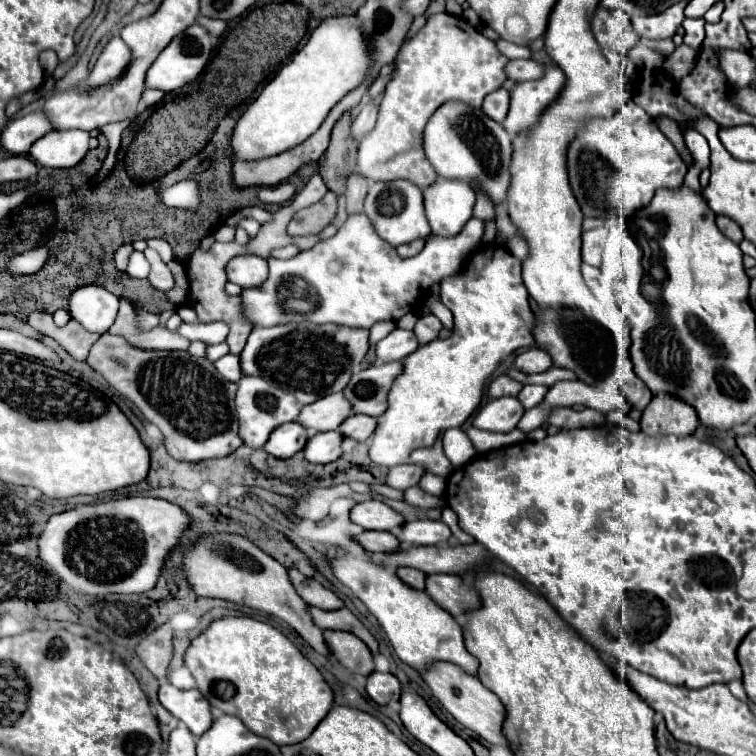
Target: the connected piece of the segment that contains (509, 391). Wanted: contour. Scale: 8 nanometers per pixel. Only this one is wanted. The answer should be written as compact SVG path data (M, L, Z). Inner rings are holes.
M500 376L496 380L490 382L490 388L488 388L488 394L490 398L500 398L500 396L518 396L518 392L522 390L524 386L520 382L516 382L514 378L510 376Z

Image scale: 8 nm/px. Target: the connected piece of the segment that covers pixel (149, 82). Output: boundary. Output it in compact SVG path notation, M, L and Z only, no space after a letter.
M200 24L190 26L184 34L174 38L156 58L156 62L150 66L146 74L146 88L160 88L164 92L170 92L170 90L178 90L194 82L200 76L200 72L204 70L204 66L208 64L214 46L216 46L216 38L212 38L208 30L204 30Z

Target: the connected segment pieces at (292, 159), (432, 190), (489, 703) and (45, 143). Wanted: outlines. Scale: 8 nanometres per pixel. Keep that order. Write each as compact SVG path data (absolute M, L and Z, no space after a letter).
M320 132L312 134L310 138L316 138L312 146L308 146L308 140L304 140L300 146L286 150L284 154L276 154L272 158L264 158L260 162L234 162L234 182L238 186L274 186L278 182L284 182L290 174L294 174L298 168L302 168L308 162L318 160L326 148L328 142L324 142L324 136Z
M438 178L432 186L424 188L426 216L436 236L456 236L472 218L476 194L472 188L458 180Z
M434 662L432 666L428 666L428 670L420 672L422 680L428 684L430 692L434 694L434 698L466 728L478 732L482 738L486 738L490 744L498 744L504 748L510 748L510 742L504 738L502 734L502 722L506 718L506 710L500 702L500 698L488 690L486 686L482 686L482 682L472 676L472 674L464 674L464 670L460 670L456 664L450 662Z
M52 130L34 142L30 156L46 168L72 168L88 152L88 140L86 130Z

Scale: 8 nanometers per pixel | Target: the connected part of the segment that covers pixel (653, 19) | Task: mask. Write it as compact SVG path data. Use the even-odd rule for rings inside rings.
M678 2L676 6L670 6L668 10L664 10L660 14L632 18L632 28L640 38L650 38L650 40L672 38L684 20L686 4L688 2Z

